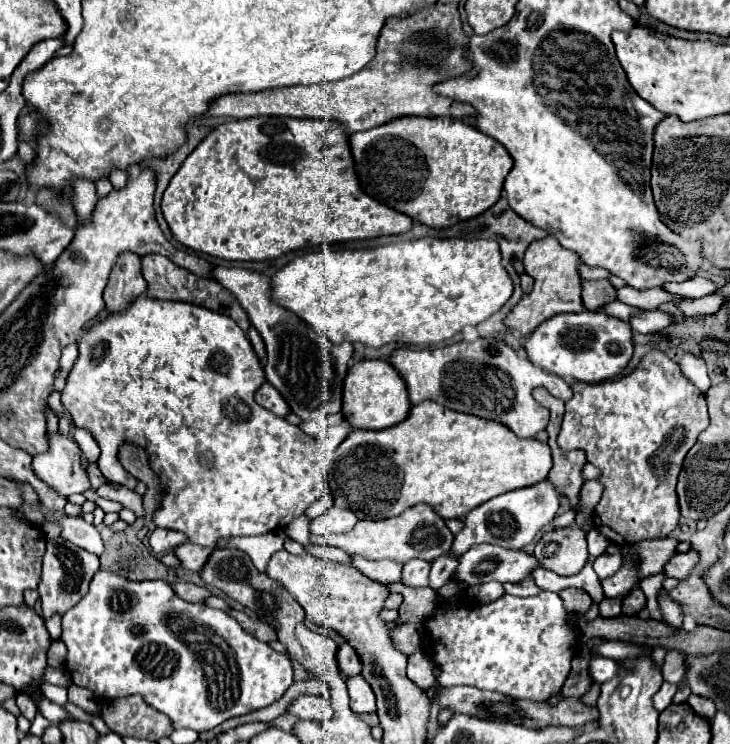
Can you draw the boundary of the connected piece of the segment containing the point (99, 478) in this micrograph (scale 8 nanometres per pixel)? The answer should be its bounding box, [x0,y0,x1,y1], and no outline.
[86,463,107,491]

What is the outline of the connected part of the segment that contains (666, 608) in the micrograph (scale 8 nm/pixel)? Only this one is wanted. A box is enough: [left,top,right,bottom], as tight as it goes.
[658,592,682,628]

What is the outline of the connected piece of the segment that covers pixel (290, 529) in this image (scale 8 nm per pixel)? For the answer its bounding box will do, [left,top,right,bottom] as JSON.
[286,514,310,546]

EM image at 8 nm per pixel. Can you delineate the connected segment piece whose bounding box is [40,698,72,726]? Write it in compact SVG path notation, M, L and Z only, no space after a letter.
M42 698L42 700L40 700L40 712L44 714L44 718L46 718L50 724L56 724L56 726L58 726L60 722L72 718L72 716L70 716L62 706L50 702L48 698Z

